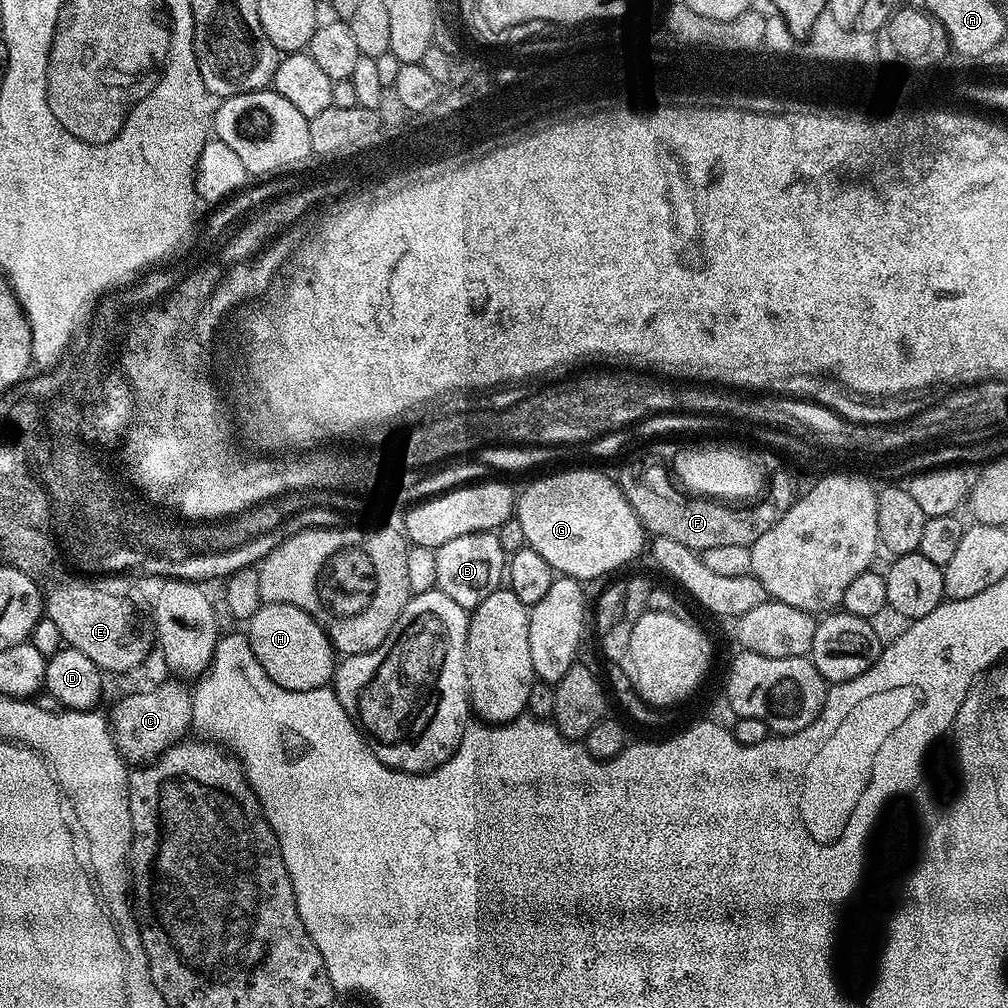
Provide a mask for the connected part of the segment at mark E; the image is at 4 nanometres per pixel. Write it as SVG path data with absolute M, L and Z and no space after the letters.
M98 574L93 578L80 578L84 580L64 580L61 584L54 585L49 592L47 590L43 597L46 619L54 622L54 626L58 626L64 644L74 650L82 650L82 654L86 654L90 662L94 662L101 671L110 674L132 671L141 664L146 654L140 640L140 632L136 629L136 620L132 617L138 606L132 599L126 597L134 592L134 586L128 578L120 574Z

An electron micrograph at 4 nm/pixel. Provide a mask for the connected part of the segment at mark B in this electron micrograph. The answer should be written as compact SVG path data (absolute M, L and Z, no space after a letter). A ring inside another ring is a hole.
M495 531L462 534L462 538L450 538L436 549L438 578L436 587L450 594L458 606L469 610L476 608L491 592L501 587L506 576L506 553L498 542Z

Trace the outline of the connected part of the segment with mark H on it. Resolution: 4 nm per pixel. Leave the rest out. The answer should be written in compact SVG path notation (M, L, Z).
M261 603L260 609L246 621L246 628L254 658L258 658L262 670L266 670L278 686L291 692L314 690L325 687L333 679L337 653L324 625L306 614L306 610L298 610L298 606L289 604Z

